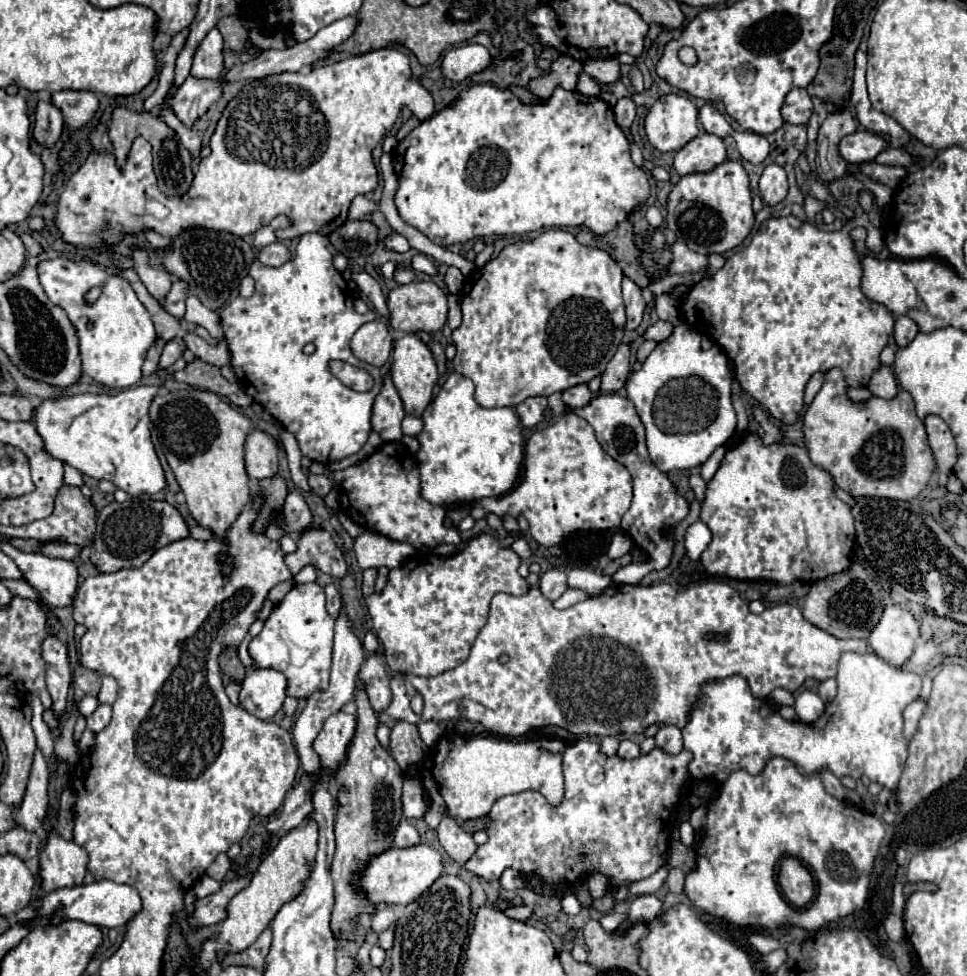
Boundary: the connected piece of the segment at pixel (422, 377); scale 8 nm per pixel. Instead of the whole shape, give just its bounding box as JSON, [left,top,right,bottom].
[391,335,439,417]

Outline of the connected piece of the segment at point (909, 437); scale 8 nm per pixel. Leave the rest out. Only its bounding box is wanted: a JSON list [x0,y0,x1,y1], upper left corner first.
[803,369,933,501]

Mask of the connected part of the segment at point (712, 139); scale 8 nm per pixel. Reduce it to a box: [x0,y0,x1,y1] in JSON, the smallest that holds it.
[675,133,725,175]

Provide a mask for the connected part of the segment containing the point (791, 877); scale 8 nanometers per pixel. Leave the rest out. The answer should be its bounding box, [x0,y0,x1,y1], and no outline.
[777,857,815,909]

